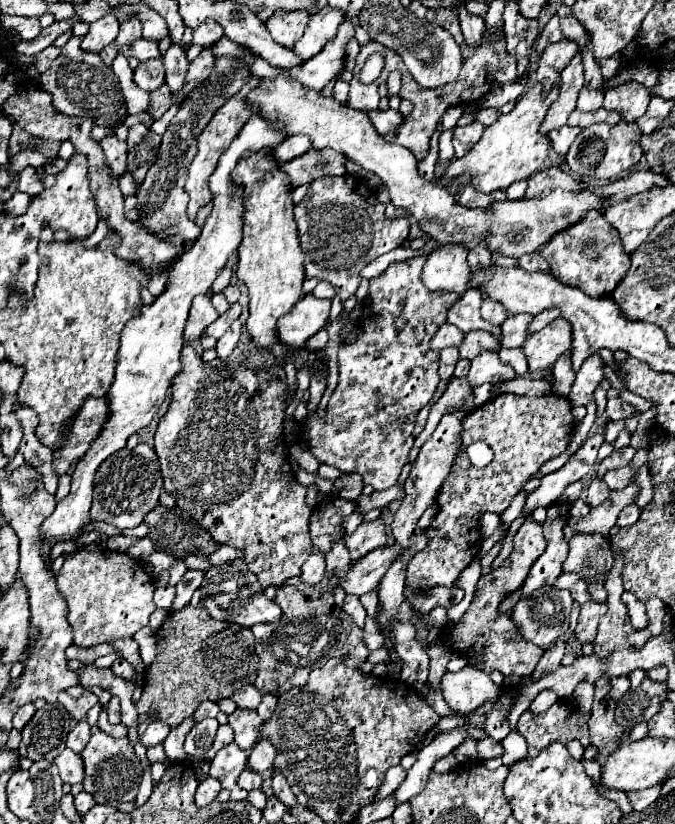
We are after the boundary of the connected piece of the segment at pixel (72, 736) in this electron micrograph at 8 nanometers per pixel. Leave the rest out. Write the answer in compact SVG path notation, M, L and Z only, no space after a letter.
M82 718L72 730L70 730L70 734L68 734L68 748L70 750L74 750L74 752L82 752L84 750L84 746L88 744L88 740L90 740L90 724L88 724L88 720L86 718Z

